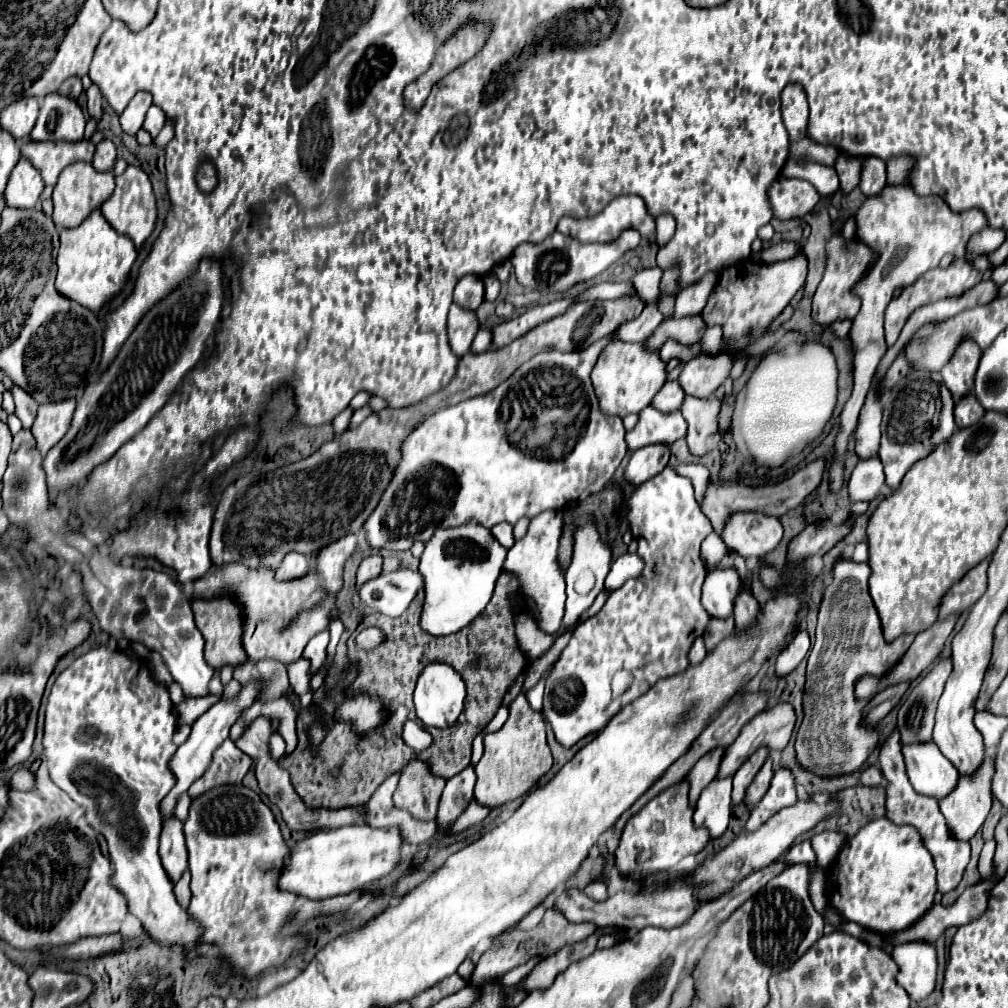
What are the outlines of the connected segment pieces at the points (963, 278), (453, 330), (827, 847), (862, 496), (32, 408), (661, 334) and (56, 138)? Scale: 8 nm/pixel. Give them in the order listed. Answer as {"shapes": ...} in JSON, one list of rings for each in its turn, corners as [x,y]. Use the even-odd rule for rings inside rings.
{"shapes":[[[[956,258],[948,268],[934,268],[934,270],[928,270],[922,278],[918,278],[912,286],[904,288],[902,294],[892,300],[886,308],[886,318],[884,318],[884,334],[886,334],[886,344],[892,346],[896,340],[898,340],[898,334],[902,330],[902,326],[906,324],[910,314],[920,308],[920,306],[928,306],[932,302],[938,302],[940,298],[950,298],[950,296],[960,296],[962,290],[968,290],[972,286],[976,286],[978,282],[982,280],[982,274],[972,268],[968,262],[964,262],[962,258]]],[[[452,304],[450,314],[448,314],[448,340],[450,340],[452,352],[458,358],[470,352],[470,344],[476,332],[478,332],[478,322],[476,322],[474,312],[460,310],[460,306]]],[[[820,832],[810,840],[812,848],[818,856],[820,868],[826,868],[832,864],[832,860],[840,852],[840,846],[844,844],[844,840],[846,840],[846,836],[842,836],[840,832]]],[[[878,456],[860,460],[852,472],[848,492],[856,502],[870,502],[876,498],[880,486],[884,484],[882,462]]],[[[16,386],[12,388],[12,396],[14,396],[14,402],[16,402],[16,416],[20,418],[22,428],[30,428],[34,418],[36,418],[38,404],[22,388],[16,388]]],[[[702,316],[682,318],[682,320],[666,320],[658,326],[652,336],[646,340],[648,350],[660,350],[666,340],[676,340],[680,344],[692,344],[692,340],[700,340],[700,330],[706,330]]],[[[58,92],[48,94],[42,102],[40,116],[30,134],[32,142],[78,142],[82,140],[86,126],[84,112],[72,102],[72,98],[60,96]]]]}

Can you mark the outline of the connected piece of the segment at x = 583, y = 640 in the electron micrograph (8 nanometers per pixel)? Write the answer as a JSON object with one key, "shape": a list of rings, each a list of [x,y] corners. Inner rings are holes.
{"shape":[[[668,466],[668,468],[666,468],[664,472],[660,472],[656,478],[648,480],[646,484],[642,484],[626,502],[636,502],[634,520],[626,520],[626,522],[628,522],[628,526],[630,526],[630,530],[632,530],[634,540],[638,540],[638,554],[640,554],[640,558],[644,560],[644,570],[642,570],[640,578],[628,580],[620,590],[616,590],[616,592],[606,600],[606,604],[602,606],[602,610],[600,610],[596,616],[592,616],[590,620],[586,620],[582,626],[578,626],[578,628],[574,630],[574,634],[572,634],[568,646],[562,650],[562,654],[560,654],[560,658],[558,658],[558,662],[556,662],[556,666],[554,666],[554,670],[552,670],[552,674],[550,674],[548,680],[546,680],[544,712],[542,712],[542,714],[544,714],[546,720],[552,724],[552,730],[554,730],[554,734],[556,734],[556,740],[558,740],[562,746],[566,746],[566,748],[572,748],[572,746],[574,746],[578,740],[582,740],[584,736],[602,730],[602,728],[610,722],[612,716],[616,716],[626,704],[630,704],[630,702],[634,702],[636,698],[640,698],[642,694],[646,694],[660,678],[668,678],[668,676],[674,676],[674,674],[678,674],[678,672],[684,672],[684,670],[688,668],[688,664],[690,664],[690,662],[688,662],[688,650],[690,650],[692,642],[694,642],[698,636],[704,634],[704,630],[706,630],[706,626],[708,626],[708,620],[710,620],[708,612],[706,612],[706,610],[702,608],[702,604],[700,604],[702,584],[704,584],[704,578],[706,578],[706,574],[708,574],[708,570],[706,570],[706,566],[704,566],[704,560],[700,558],[700,544],[702,544],[702,540],[712,532],[712,526],[710,526],[710,520],[702,514],[702,510],[700,510],[700,506],[698,506],[698,502],[696,502],[696,498],[694,498],[694,488],[692,488],[690,480],[678,476],[678,474]]]}

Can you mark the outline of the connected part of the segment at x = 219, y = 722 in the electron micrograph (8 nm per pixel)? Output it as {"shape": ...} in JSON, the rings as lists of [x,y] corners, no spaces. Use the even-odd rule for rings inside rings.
{"shape":[[[248,682],[248,686],[242,686],[242,690],[234,696],[234,698],[222,698],[220,702],[216,702],[208,712],[204,712],[194,724],[192,724],[192,732],[188,736],[188,740],[178,748],[178,752],[174,754],[172,762],[170,762],[170,770],[176,774],[176,786],[172,788],[172,792],[162,800],[160,804],[160,810],[162,810],[162,818],[170,818],[174,814],[174,804],[176,804],[176,798],[186,792],[190,788],[190,784],[194,780],[198,780],[206,768],[210,766],[210,760],[212,760],[212,752],[228,738],[228,732],[232,728],[232,724],[240,718],[240,714],[250,708],[262,694],[262,684],[260,682]]]}

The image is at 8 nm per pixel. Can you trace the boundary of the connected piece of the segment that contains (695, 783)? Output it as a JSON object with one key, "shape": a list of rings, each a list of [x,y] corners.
{"shape":[[[714,748],[714,750],[708,752],[706,756],[702,756],[702,758],[696,762],[694,770],[686,776],[686,780],[690,782],[690,802],[692,802],[692,806],[696,804],[700,792],[712,782],[712,778],[716,778],[718,766],[720,766],[720,762],[722,762],[724,752],[726,752],[726,748]]]}

